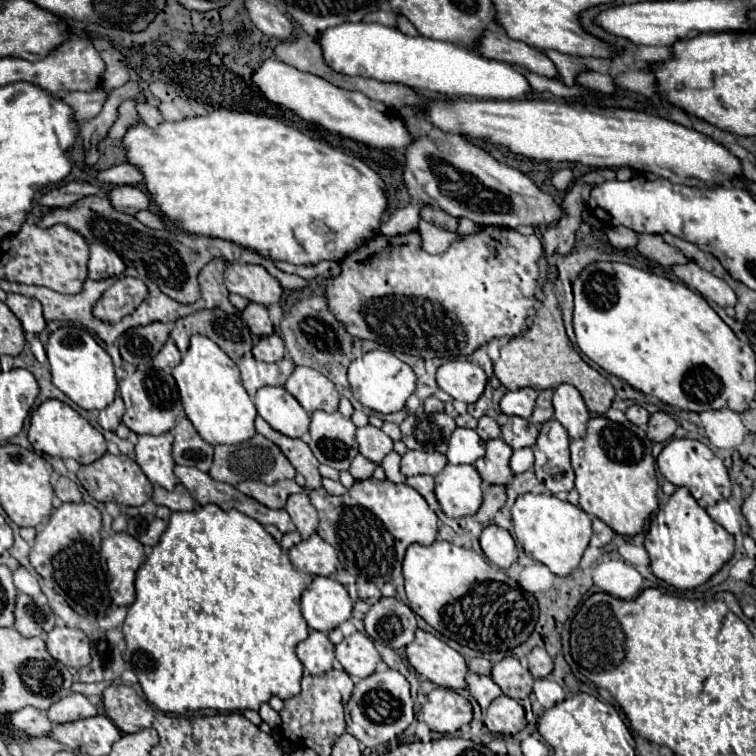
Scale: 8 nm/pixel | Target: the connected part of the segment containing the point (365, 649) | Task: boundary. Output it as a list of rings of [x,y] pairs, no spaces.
[[[354,632],[352,636],[344,638],[336,646],[336,658],[354,680],[372,674],[376,670],[376,664],[380,662],[380,654],[374,642],[362,632]]]

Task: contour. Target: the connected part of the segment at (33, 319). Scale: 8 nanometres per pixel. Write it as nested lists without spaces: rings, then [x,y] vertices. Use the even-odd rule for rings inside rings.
[[[8,294],[6,306],[14,312],[14,316],[20,320],[26,332],[40,334],[44,330],[46,320],[42,316],[42,304],[36,298],[28,298],[22,294]]]

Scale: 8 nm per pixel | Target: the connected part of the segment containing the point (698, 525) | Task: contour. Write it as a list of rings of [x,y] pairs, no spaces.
[[[678,488],[651,521],[644,546],[652,572],[678,590],[692,590],[710,580],[734,554],[734,536],[716,524],[686,488]]]

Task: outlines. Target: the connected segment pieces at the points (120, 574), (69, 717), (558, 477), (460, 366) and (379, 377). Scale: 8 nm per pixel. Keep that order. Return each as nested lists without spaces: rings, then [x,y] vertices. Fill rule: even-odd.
[[[128,532],[112,534],[108,540],[102,540],[102,552],[108,564],[108,590],[116,606],[130,606],[136,598],[134,576],[136,570],[144,564],[146,552],[144,546],[132,538]]]
[[[68,694],[68,696],[60,698],[58,702],[54,702],[46,714],[48,714],[50,722],[64,724],[64,722],[74,722],[80,718],[96,716],[98,710],[84,694]]]
[[[554,418],[544,422],[534,444],[536,478],[552,492],[570,492],[574,488],[574,470],[570,466],[568,432]]]
[[[452,360],[438,368],[436,382],[454,400],[472,404],[484,392],[486,374],[478,364],[472,364],[468,360]]]
[[[372,350],[364,354],[362,358],[354,360],[348,368],[348,382],[352,386],[352,394],[356,400],[360,400],[362,406],[380,412],[380,414],[392,414],[404,408],[408,396],[416,388],[416,374],[408,364],[398,360],[395,354],[388,350]]]

